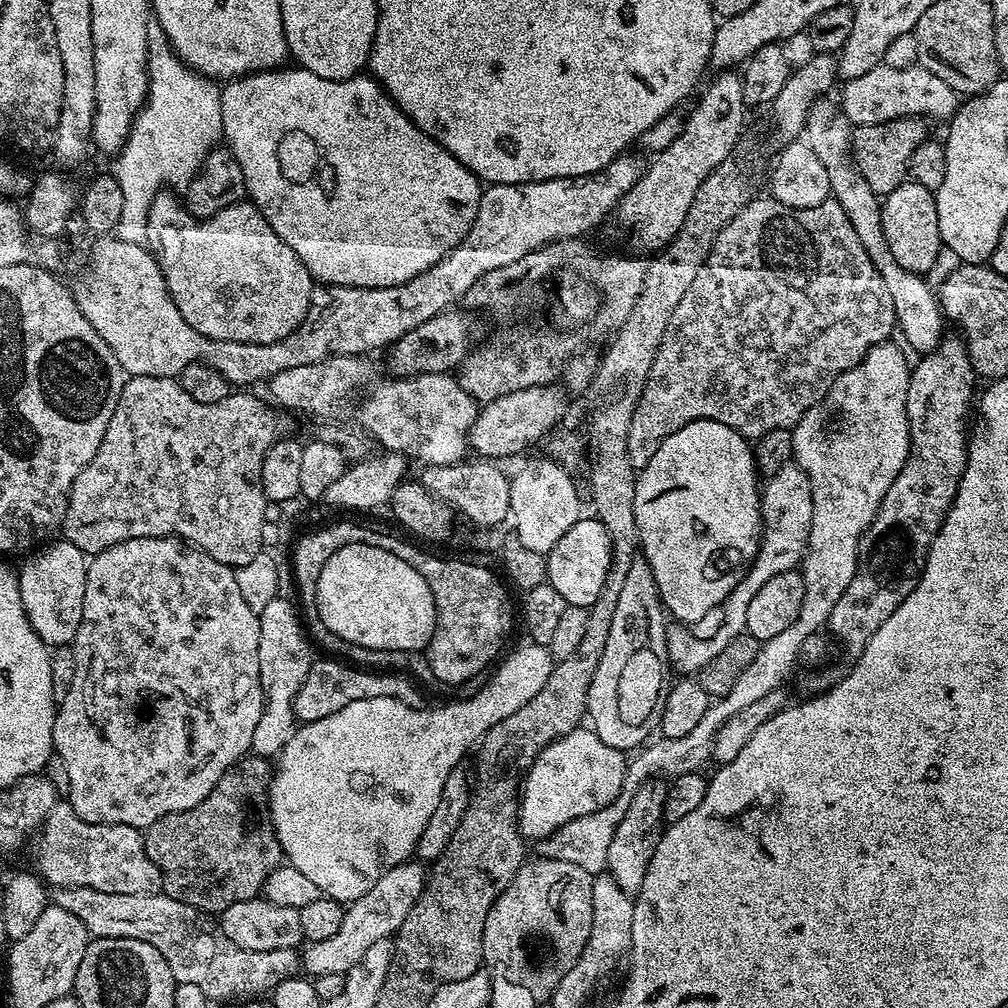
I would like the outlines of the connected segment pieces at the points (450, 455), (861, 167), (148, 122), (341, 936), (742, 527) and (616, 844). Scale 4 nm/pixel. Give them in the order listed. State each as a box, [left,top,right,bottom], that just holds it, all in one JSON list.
[[360,372,478,464],[852,116,929,196],[110,31,223,244],[302,862,426,978],[634,420,762,626],[607,778,668,892]]

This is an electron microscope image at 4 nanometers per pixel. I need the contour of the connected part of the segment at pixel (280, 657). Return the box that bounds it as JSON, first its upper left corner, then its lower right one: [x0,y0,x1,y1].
[251,598,314,758]

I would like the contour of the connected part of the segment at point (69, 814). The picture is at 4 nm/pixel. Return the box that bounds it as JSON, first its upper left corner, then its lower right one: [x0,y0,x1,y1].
[35,802,162,894]

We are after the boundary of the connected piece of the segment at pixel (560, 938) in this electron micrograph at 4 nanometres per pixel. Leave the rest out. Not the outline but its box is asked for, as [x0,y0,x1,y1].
[484,858,594,996]

